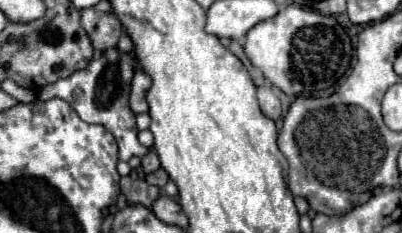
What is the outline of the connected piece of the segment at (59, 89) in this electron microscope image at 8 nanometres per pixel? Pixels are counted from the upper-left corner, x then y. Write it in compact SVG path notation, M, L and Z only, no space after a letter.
M108 49L100 55L96 55L90 65L82 71L76 71L74 75L66 79L58 79L52 85L46 85L40 89L40 99L48 101L54 97L60 97L72 105L72 109L78 113L78 117L86 123L98 123L104 125L118 143L120 159L128 161L130 157L144 157L148 153L146 147L138 143L138 129L136 129L136 116L128 107L128 93L130 93L130 81L134 75L134 59L132 55L122 55L118 49Z

